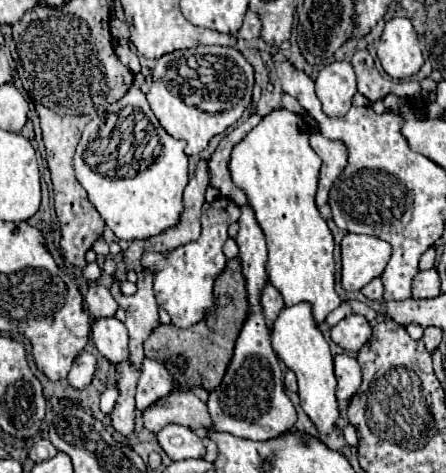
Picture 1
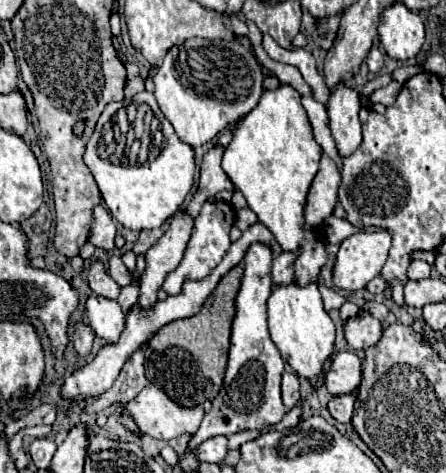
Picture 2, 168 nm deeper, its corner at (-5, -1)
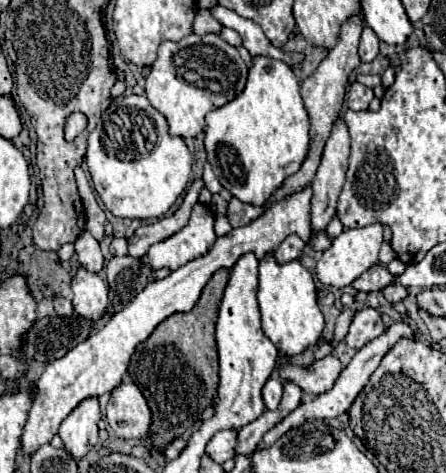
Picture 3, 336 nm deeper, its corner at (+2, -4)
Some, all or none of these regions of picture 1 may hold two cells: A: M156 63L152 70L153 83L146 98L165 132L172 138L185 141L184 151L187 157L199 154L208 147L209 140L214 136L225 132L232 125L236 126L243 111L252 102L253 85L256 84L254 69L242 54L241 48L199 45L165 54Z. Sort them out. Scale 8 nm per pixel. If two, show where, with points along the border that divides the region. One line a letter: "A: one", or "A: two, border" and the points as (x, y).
A: one

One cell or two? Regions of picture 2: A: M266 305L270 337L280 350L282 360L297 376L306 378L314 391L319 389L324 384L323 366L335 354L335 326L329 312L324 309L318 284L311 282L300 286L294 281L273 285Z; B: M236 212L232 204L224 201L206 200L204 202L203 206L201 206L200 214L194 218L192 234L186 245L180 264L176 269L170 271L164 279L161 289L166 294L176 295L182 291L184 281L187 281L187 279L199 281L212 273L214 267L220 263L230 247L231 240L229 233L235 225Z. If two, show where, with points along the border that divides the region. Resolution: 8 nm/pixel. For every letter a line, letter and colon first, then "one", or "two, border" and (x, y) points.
A: one
B: one

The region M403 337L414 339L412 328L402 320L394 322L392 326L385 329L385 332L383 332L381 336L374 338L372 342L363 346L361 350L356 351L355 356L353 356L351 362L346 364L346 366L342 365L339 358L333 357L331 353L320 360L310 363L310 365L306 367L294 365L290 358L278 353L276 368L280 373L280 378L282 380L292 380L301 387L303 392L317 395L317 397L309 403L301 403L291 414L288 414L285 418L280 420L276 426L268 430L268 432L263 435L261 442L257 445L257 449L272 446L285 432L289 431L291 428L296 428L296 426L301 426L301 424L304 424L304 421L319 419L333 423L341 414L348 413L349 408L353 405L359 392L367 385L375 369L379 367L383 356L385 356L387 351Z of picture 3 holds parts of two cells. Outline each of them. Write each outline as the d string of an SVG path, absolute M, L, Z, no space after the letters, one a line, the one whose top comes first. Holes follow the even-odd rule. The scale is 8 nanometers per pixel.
M401 320L394 322L392 326L385 329L385 332L383 332L381 336L374 338L372 342L363 346L361 350L356 351L355 356L353 356L353 359L351 359L349 364L346 364L341 375L337 378L335 385L331 388L331 390L329 390L329 392L318 394L311 402L306 404L301 403L300 406L297 406L291 414L288 414L285 418L280 420L276 426L273 426L273 428L263 435L263 439L261 439L261 442L257 445L257 449L272 446L279 437L285 434L285 432L289 431L291 428L296 428L296 426L301 426L301 424L304 424L304 421L319 419L333 423L339 418L339 416L341 416L341 414L345 414L346 412L348 413L349 408L353 405L353 402L359 395L359 392L361 392L362 388L367 385L369 378L371 378L375 369L379 367L379 363L383 359L383 356L385 356L387 351L403 337L414 339L414 333L412 328Z
M278 353L278 360L276 360L276 368L282 380L292 380L303 392L314 395L329 392L344 367L339 358L333 357L331 353L306 367L294 365L290 358L281 353Z

